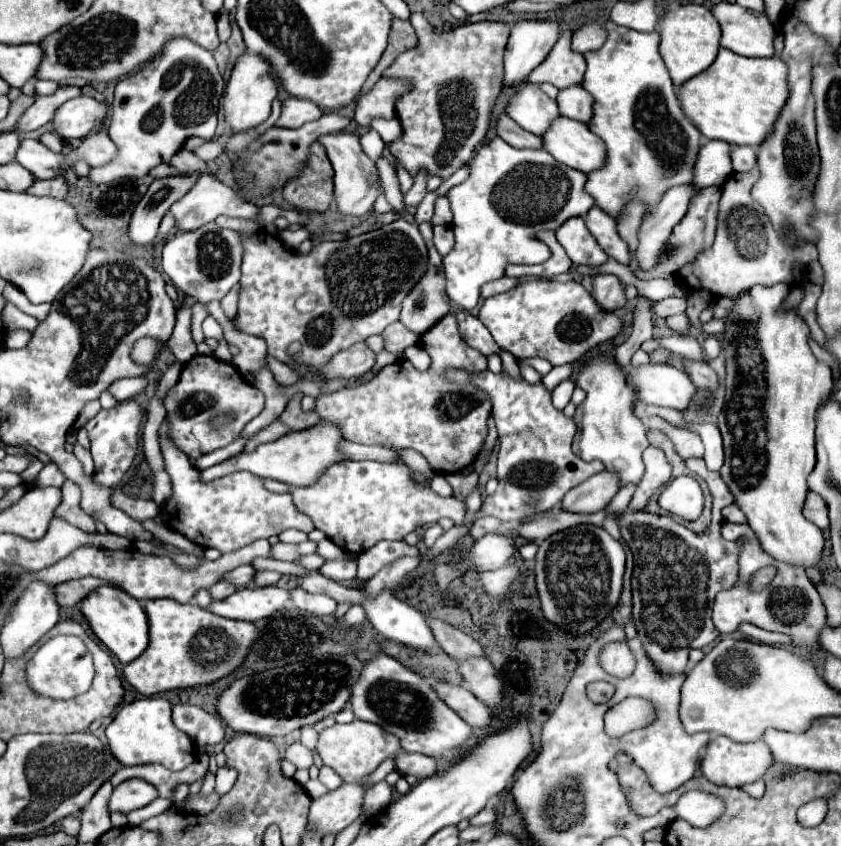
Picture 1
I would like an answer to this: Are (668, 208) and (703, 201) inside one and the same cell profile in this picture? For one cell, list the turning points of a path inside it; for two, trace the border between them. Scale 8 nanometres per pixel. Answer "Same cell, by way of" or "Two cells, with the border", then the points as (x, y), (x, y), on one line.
Two cells, with the border (642, 270), (650, 270), (654, 267), (658, 253), (668, 240), (671, 230), (684, 218), (684, 215), (688, 212), (691, 200), (699, 190)

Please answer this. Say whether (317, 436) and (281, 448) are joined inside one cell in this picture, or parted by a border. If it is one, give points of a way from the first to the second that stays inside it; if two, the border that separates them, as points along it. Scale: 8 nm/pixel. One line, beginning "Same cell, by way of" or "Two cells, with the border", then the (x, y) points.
Same cell, by way of (304, 447)

